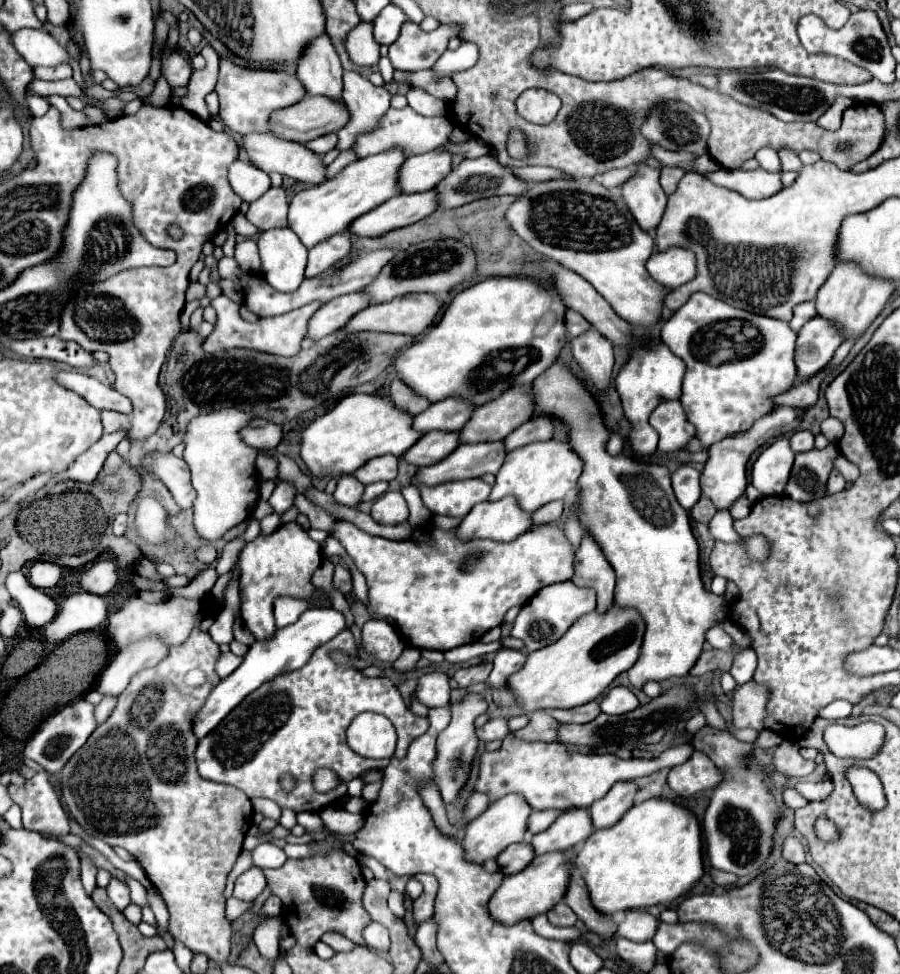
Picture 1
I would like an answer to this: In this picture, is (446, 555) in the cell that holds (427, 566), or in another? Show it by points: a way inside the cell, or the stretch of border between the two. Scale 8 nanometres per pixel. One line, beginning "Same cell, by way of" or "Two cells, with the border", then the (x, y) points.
Same cell, by way of (436, 561)

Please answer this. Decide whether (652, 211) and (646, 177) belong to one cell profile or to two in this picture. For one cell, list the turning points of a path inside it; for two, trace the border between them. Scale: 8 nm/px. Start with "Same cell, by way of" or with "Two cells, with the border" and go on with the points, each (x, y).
Same cell, by way of (645, 194)

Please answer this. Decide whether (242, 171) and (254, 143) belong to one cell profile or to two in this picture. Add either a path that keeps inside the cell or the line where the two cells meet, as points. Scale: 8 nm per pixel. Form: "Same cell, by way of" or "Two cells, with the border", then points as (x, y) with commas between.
Two cells, with the border (250, 162), (257, 166), (257, 168), (260, 168), (261, 170), (264, 170), (266, 173), (268, 173)

